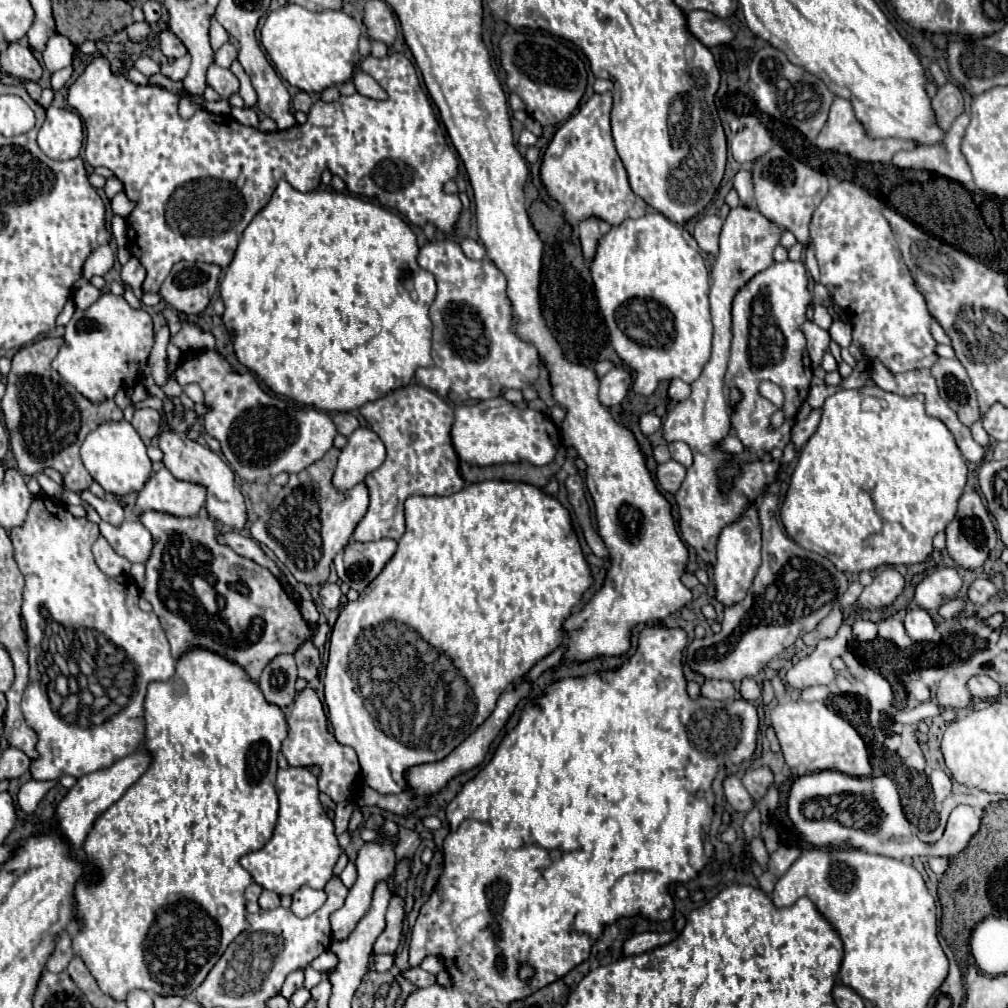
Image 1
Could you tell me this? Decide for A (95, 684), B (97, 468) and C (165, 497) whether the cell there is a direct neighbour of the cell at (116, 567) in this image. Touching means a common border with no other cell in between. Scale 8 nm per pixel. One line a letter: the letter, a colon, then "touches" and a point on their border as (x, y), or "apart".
A: touches (99, 567)
B: apart
C: apart

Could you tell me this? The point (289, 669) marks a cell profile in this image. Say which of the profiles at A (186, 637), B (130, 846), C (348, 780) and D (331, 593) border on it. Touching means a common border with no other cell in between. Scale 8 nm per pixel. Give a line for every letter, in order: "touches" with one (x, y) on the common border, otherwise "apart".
A: touches (270, 661)
B: touches (266, 699)
C: touches (292, 702)
D: apart

